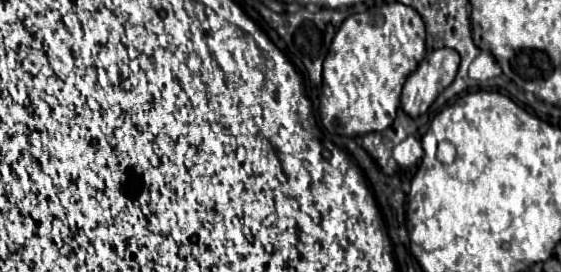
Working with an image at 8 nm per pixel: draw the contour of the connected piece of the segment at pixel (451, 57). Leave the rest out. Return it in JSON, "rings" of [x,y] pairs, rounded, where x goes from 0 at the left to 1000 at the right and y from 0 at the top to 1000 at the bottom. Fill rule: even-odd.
{"rings":[[[783,176],[758,206],[747,250],[725,287],[715,338],[715,390],[729,434],[761,412],[783,338],[790,338],[811,287],[818,250],[818,199],[804,176]]]}

